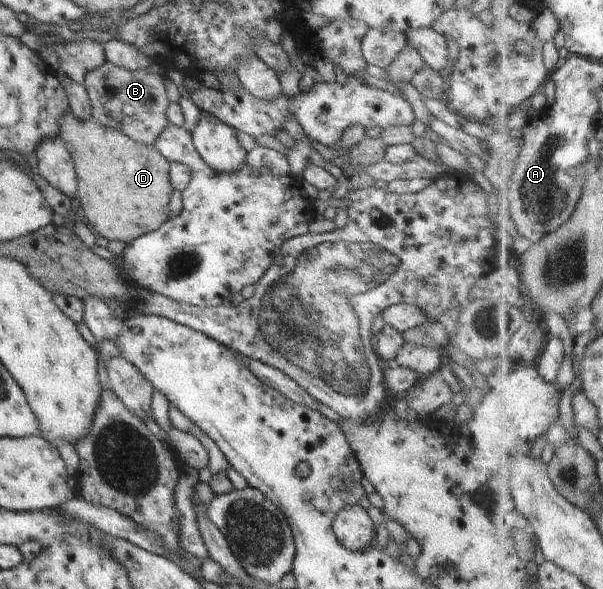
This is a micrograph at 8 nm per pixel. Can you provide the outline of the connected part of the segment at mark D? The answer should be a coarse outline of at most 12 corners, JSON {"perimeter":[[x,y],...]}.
{"perimeter":[[69,110],[58,136],[97,236],[169,219],[169,160]]}

